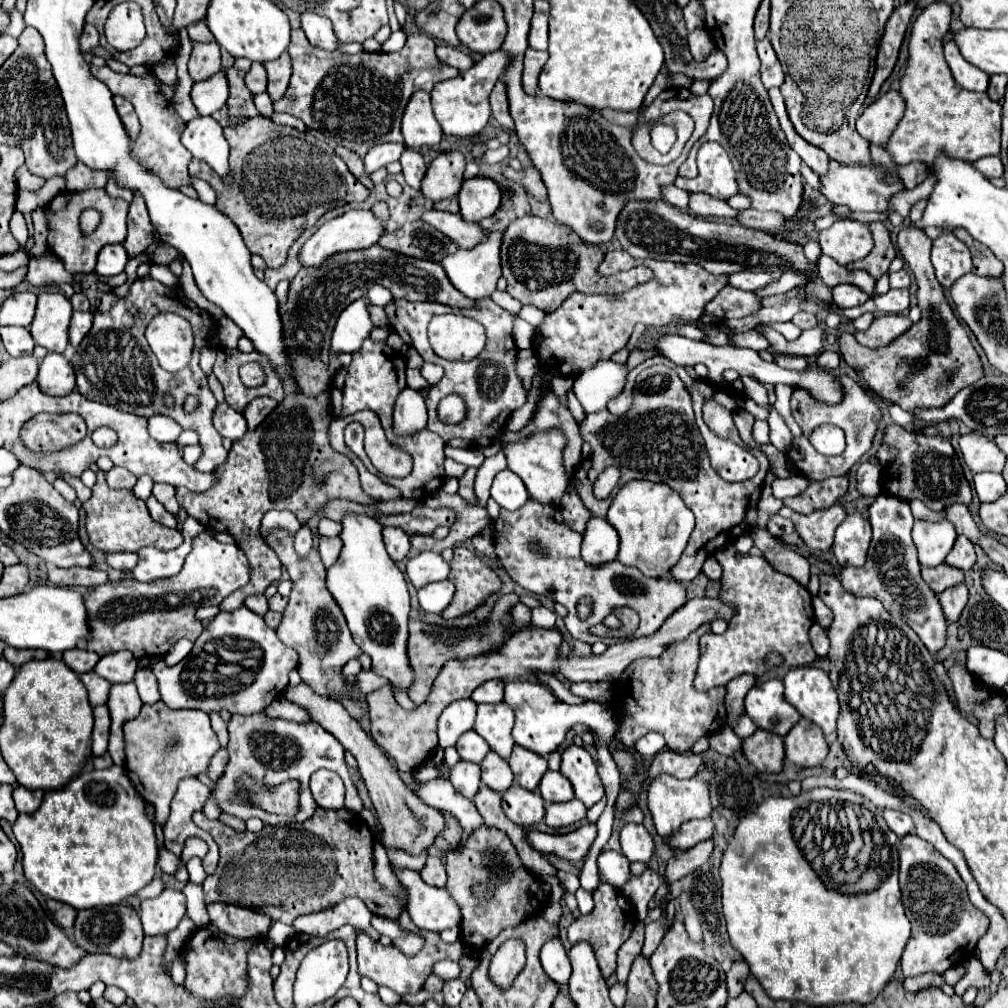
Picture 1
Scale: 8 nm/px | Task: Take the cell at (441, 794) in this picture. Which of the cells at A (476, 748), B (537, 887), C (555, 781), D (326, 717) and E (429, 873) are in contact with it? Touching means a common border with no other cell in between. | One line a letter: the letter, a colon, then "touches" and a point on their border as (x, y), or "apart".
A: apart
B: touches (472, 831)
C: apart
D: touches (425, 802)
E: apart

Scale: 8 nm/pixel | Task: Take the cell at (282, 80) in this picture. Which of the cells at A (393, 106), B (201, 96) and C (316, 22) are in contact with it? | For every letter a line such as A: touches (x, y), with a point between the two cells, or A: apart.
A: touches (289, 78)
B: apart
C: apart

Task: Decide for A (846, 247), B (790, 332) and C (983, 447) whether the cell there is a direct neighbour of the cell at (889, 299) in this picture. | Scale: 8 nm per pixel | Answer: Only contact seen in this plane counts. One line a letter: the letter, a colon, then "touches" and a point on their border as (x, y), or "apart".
A: apart
B: apart
C: apart

